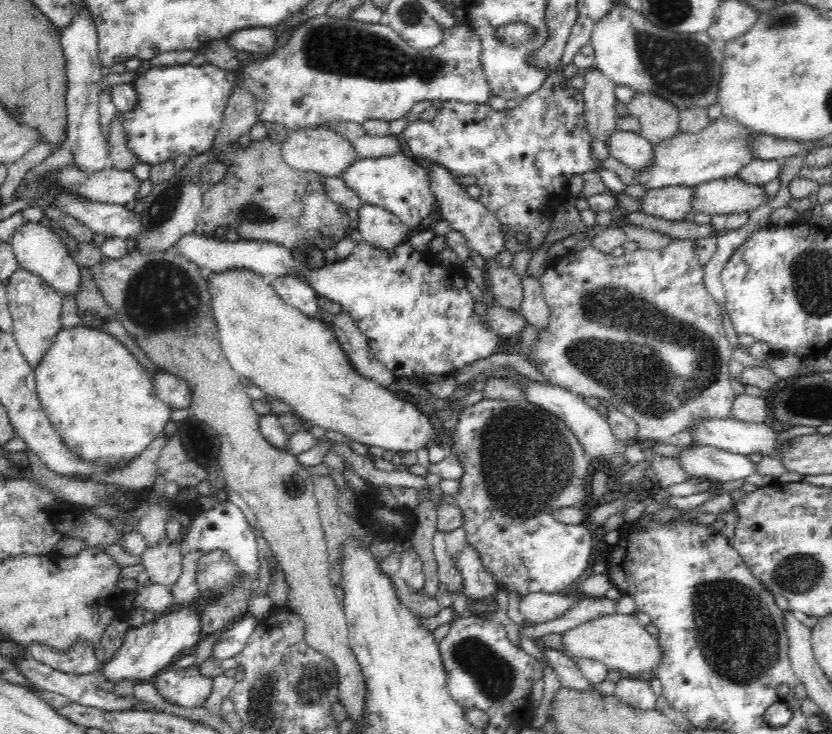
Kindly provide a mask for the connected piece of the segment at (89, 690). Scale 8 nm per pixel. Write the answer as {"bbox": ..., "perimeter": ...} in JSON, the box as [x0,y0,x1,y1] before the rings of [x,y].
{"bbox":[13,657,138,711],"perimeter":[[[20,657],[13,662],[18,670],[29,680],[30,684],[34,687],[42,690],[49,690],[50,692],[56,692],[56,694],[62,694],[66,696],[72,703],[82,704],[83,706],[100,708],[104,711],[133,711],[133,707],[138,705],[138,699],[133,696],[119,696],[118,694],[102,690],[98,687],[100,680],[99,671],[92,672],[90,674],[70,674],[69,672],[58,672],[51,666],[42,664],[38,660],[32,657]]]}

